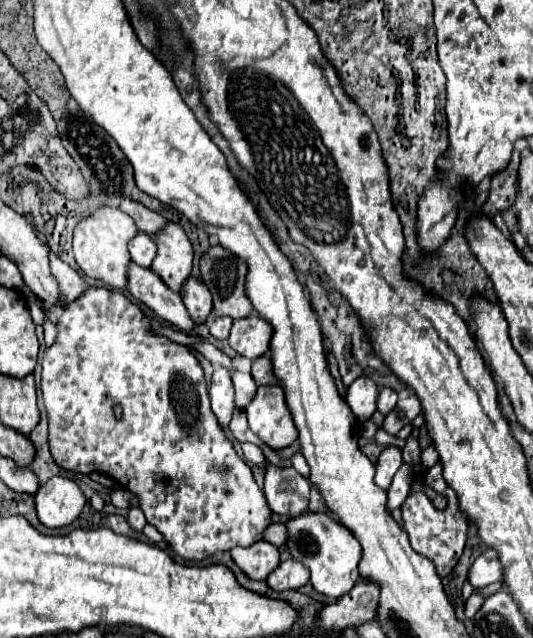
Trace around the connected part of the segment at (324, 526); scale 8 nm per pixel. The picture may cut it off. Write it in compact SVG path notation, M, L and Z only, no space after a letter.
M304 513L286 523L288 527L288 551L294 559L310 569L312 587L326 597L346 595L360 579L358 563L362 557L362 547L350 529L336 523L326 513Z

